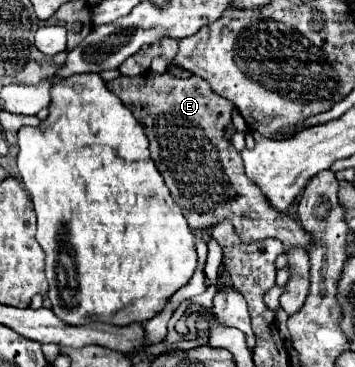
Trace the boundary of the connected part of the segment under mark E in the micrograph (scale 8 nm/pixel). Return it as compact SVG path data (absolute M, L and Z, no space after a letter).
M144 72L140 76L118 76L116 80L106 82L108 90L114 92L126 108L132 110L134 118L138 124L142 124L146 138L150 140L150 156L162 174L166 186L170 188L174 200L186 212L186 220L192 230L208 230L216 222L230 220L238 232L242 232L242 240L266 240L266 238L276 238L284 244L284 248L294 250L302 248L310 252L310 244L314 238L288 214L280 214L274 210L270 204L266 204L262 190L258 184L254 184L246 174L244 174L244 164L236 148L224 138L224 128L232 122L232 110L234 106L230 100L218 96L206 80L198 76L190 78L178 78L168 72L156 74L156 72Z

